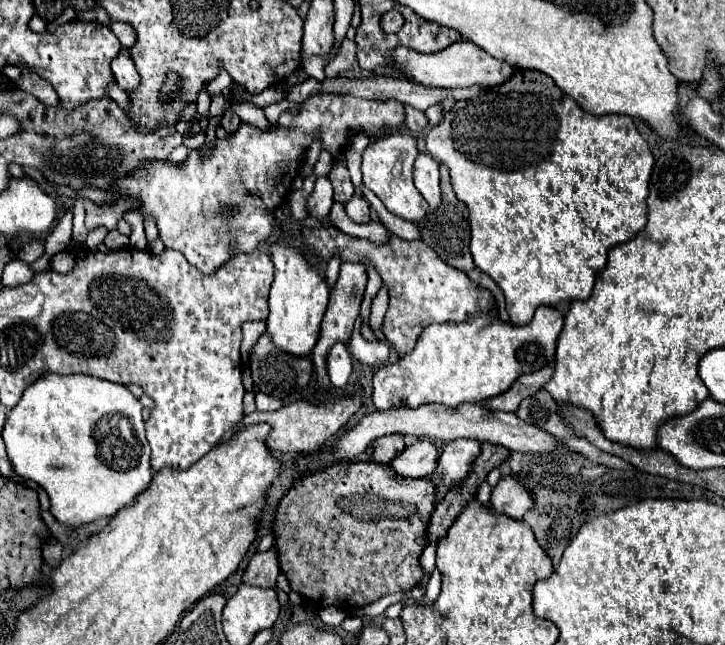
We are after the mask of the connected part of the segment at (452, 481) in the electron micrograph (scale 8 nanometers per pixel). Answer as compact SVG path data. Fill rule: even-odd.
M456 439L444 445L438 457L440 481L446 487L456 487L456 483L462 483L464 475L468 475L468 467L472 467L478 455L480 455L480 443L472 439Z

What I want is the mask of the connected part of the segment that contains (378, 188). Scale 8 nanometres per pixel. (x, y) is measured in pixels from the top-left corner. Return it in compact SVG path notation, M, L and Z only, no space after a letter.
M400 131L374 139L362 155L364 185L386 205L386 209L392 215L412 223L422 221L428 211L428 201L418 193L418 189L412 183L412 165L416 155L418 155L416 139L410 133L400 133Z

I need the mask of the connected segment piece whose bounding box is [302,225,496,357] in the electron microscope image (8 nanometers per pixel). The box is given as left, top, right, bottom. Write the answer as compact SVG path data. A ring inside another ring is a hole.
M314 227L314 229L302 229L302 241L308 245L310 253L316 253L324 261L340 255L340 261L352 261L352 263L366 263L370 261L380 279L382 285L388 289L390 295L390 307L382 325L384 337L390 343L390 347L398 353L398 357L408 355L416 339L420 337L422 329L438 323L438 321L464 321L470 315L488 311L496 301L490 291L476 285L466 273L446 265L422 239L416 241L404 241L396 235L390 235L386 243L372 243L368 239L358 239L352 235L346 235L338 227Z

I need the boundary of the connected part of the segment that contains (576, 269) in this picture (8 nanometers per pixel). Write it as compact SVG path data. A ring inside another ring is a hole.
M490 91L490 93L478 95L468 101L458 101L450 111L446 111L442 123L438 127L432 127L430 133L426 135L426 149L434 159L438 159L440 163L444 163L448 167L450 179L452 179L452 189L454 189L456 197L462 203L466 203L466 207L470 211L470 231L472 231L470 251L472 251L474 263L486 275L490 275L496 281L496 285L502 289L502 293L506 297L506 311L514 325L526 325L532 319L536 307L540 307L540 305L554 307L562 301L570 303L574 299L588 299L588 295L592 293L596 275L606 267L608 251L618 243L634 239L634 235L638 231L642 231L646 225L646 217L648 217L646 197L648 197L648 183L650 183L650 173L652 173L652 165L654 165L654 155L650 153L648 143L642 139L642 135L638 133L638 129L630 117L590 115L590 113L582 111L582 107L576 105L576 101L572 97L564 97L564 99L556 101L556 109L554 109L554 101L544 95Z

